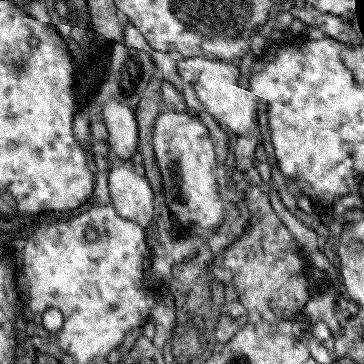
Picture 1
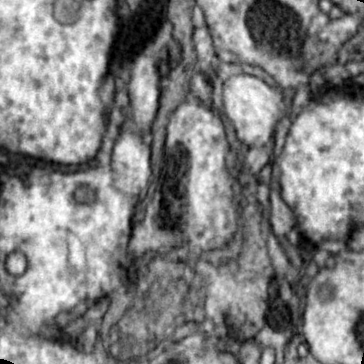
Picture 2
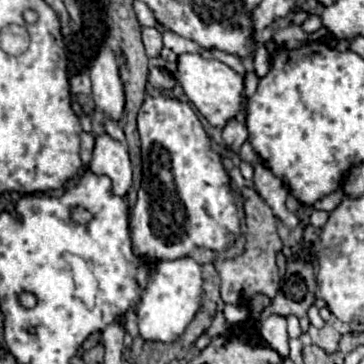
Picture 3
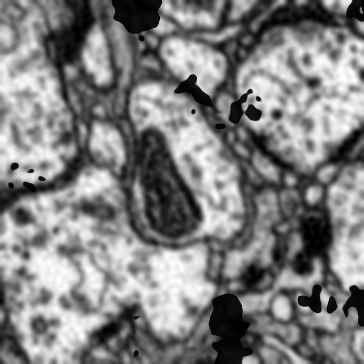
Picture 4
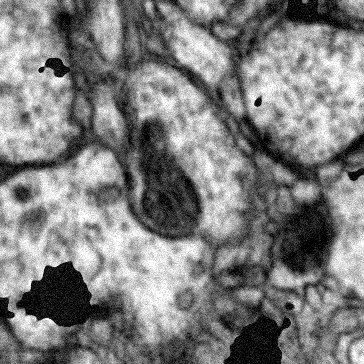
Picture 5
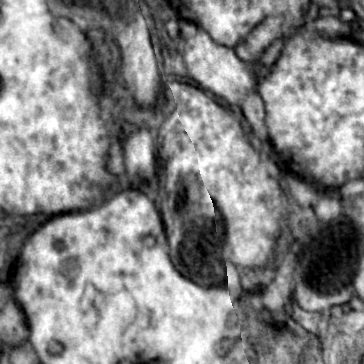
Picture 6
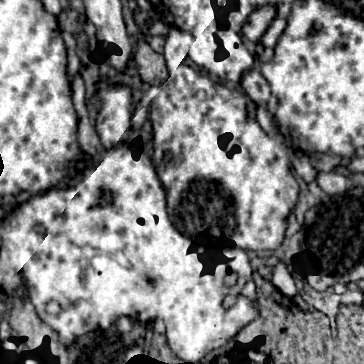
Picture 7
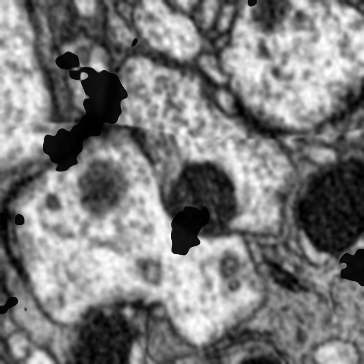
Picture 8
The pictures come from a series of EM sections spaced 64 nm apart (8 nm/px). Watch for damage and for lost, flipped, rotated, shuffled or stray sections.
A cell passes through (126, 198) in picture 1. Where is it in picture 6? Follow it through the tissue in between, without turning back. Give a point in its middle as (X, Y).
(139, 149)

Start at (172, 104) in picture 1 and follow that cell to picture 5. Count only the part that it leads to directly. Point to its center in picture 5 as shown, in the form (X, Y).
(154, 45)

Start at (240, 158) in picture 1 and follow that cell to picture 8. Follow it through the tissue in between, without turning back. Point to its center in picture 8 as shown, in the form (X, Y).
(207, 64)

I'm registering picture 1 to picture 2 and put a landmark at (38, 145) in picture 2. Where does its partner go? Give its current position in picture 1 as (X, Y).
(35, 201)

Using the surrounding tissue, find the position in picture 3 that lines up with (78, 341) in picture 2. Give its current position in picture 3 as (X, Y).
(106, 359)

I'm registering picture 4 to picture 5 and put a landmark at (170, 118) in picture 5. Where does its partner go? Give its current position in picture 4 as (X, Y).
(165, 130)

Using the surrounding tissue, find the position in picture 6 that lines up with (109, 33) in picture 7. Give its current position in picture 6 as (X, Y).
(135, 54)

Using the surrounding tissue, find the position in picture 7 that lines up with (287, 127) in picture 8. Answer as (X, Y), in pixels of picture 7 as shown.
(324, 148)

